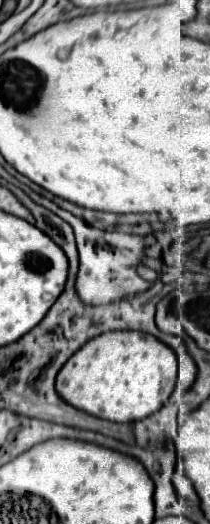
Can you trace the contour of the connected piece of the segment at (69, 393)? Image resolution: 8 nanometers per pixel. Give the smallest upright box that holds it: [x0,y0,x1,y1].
[56,333,178,423]

